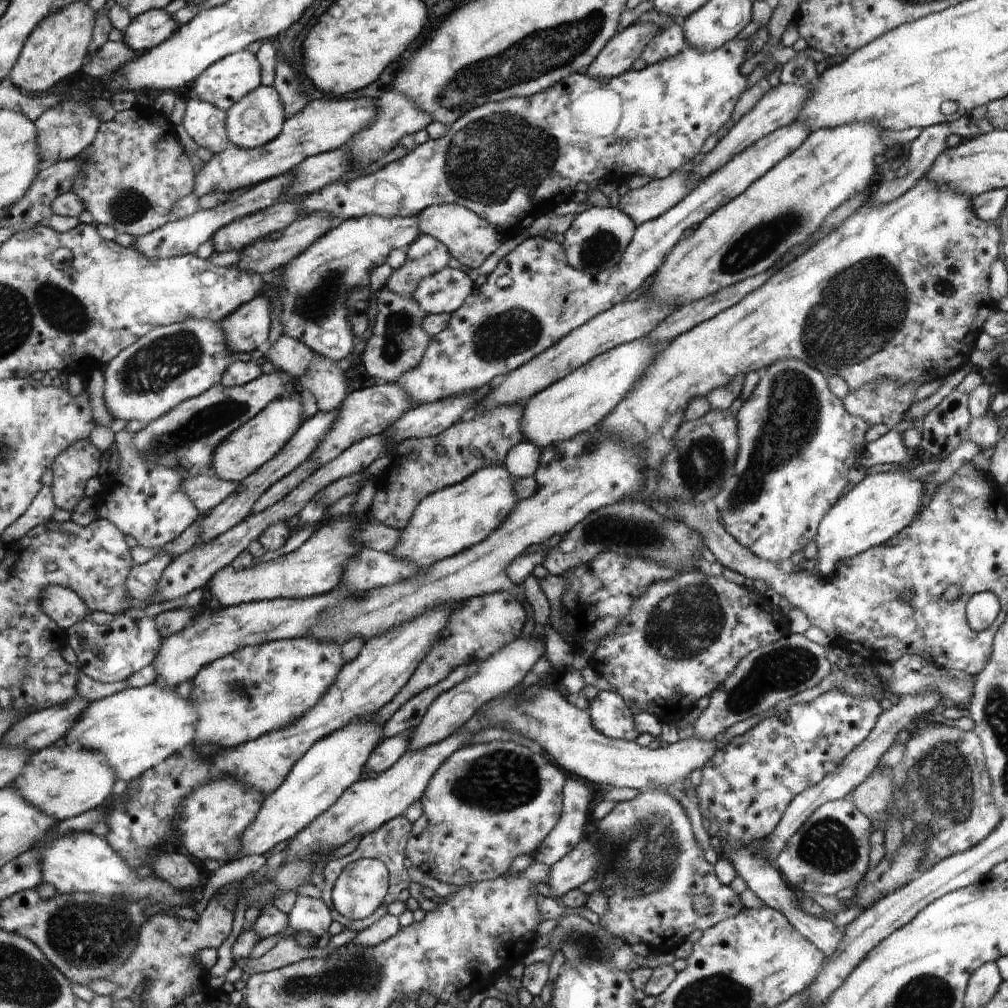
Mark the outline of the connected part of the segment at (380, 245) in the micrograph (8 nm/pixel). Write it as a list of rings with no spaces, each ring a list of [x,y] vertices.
[[[360,216],[348,218],[328,230],[306,252],[278,272],[266,276],[267,287],[262,293],[270,294],[271,284],[276,287],[282,308],[280,314],[282,333],[304,342],[314,353],[333,362],[347,359],[357,343],[348,320],[348,296],[370,283],[371,271],[385,264],[393,250],[406,250],[422,236],[418,216]]]

